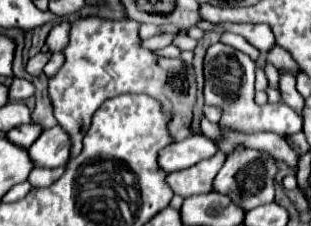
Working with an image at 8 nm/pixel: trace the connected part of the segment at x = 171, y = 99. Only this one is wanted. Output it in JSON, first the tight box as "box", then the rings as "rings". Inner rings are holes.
{"box":[49,17,197,157],"rings":[[[95,17],[77,19],[71,25],[69,43],[61,51],[65,55],[65,63],[49,79],[49,97],[53,101],[55,117],[73,141],[71,157],[79,155],[81,139],[91,125],[93,113],[103,105],[103,101],[119,93],[145,93],[159,99],[163,109],[167,109],[173,115],[169,127],[173,137],[181,141],[191,135],[191,109],[197,91],[193,67],[185,65],[181,59],[161,59],[155,57],[149,49],[143,49],[137,29],[139,25],[113,23]]]}

